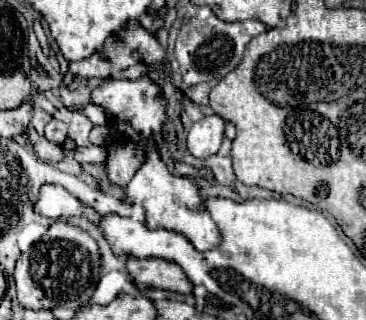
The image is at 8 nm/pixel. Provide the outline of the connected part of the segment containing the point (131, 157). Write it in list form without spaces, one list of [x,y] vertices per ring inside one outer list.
[[[113,141],[107,155],[107,173],[113,185],[127,185],[135,171],[145,163],[145,153],[139,145],[127,141]]]

